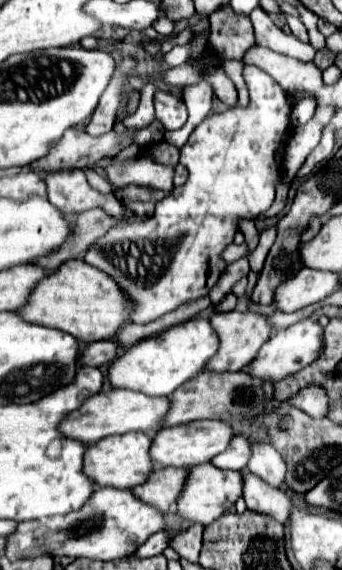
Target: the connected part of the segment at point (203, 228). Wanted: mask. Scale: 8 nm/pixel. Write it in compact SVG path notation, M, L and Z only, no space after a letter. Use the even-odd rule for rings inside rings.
M245 65L245 81L249 81L249 105L233 107L219 115L209 115L201 125L193 129L185 147L179 149L179 163L189 171L187 181L175 187L163 201L155 205L153 217L147 221L121 221L113 225L101 239L97 239L85 253L85 261L105 273L109 273L129 297L133 297L133 321L145 325L177 309L181 303L205 297L211 287L219 281L227 263L221 259L223 249L231 243L235 227L243 219L255 219L259 213L267 211L275 199L275 185L281 175L281 165L285 157L285 141L291 133L291 107L287 93L273 81L263 69L255 65Z

